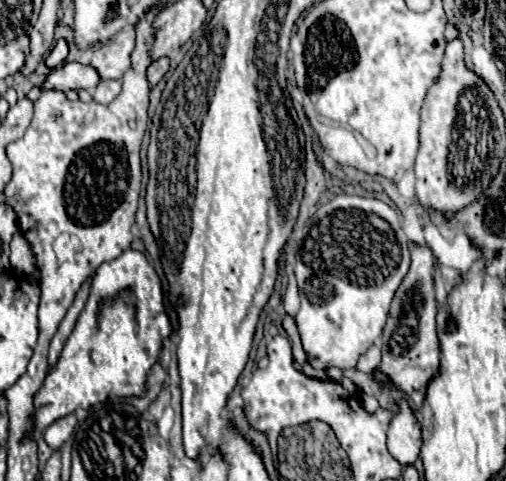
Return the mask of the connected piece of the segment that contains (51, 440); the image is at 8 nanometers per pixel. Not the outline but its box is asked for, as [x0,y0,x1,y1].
[44,415,76,451]

